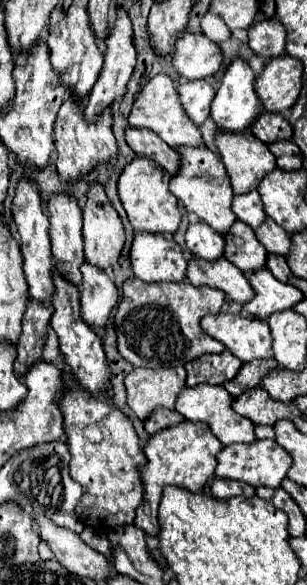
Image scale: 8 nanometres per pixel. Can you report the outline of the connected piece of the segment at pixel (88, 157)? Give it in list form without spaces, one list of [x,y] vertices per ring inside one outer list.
[[[69,94],[57,112],[55,148],[57,148],[55,166],[57,166],[63,182],[77,180],[81,174],[91,172],[99,162],[107,162],[111,156],[117,154],[115,136],[111,132],[111,110],[107,108],[101,112],[101,116],[95,122],[87,122],[87,118],[83,114],[83,102],[79,102],[75,96]]]

